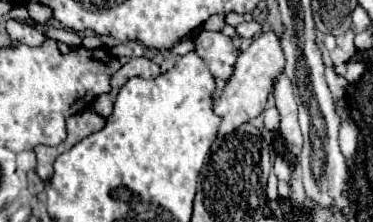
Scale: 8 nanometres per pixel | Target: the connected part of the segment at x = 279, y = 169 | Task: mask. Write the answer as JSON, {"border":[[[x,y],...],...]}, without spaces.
{"border":[[[277,158],[275,160],[275,176],[285,182],[285,184],[291,184],[291,166],[285,162],[285,158]]]}

